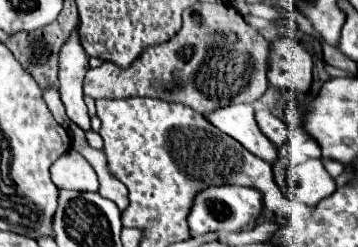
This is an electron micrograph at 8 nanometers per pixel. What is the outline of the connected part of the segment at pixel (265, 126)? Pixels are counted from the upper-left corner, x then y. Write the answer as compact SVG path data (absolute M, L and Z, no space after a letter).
M258 107L258 109L256 109L256 121L258 121L260 131L262 131L276 147L282 147L282 145L284 145L288 131L286 131L286 123L284 123L280 117L272 115L270 109L266 109L266 107Z

